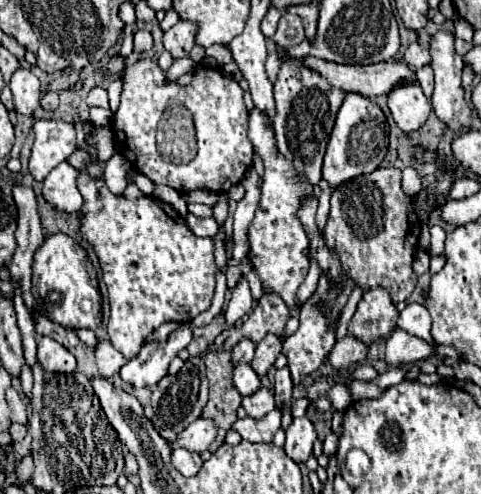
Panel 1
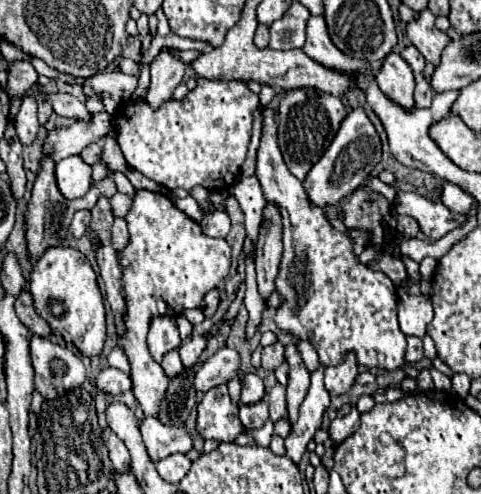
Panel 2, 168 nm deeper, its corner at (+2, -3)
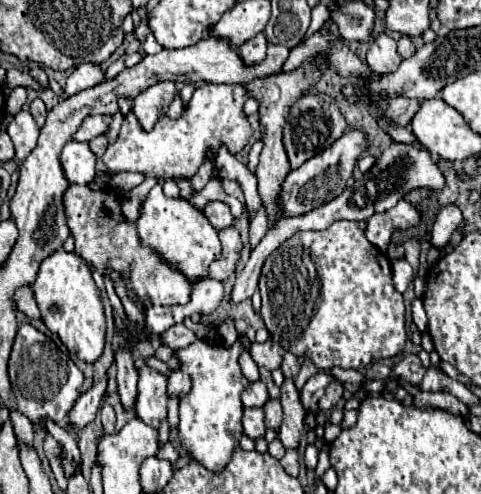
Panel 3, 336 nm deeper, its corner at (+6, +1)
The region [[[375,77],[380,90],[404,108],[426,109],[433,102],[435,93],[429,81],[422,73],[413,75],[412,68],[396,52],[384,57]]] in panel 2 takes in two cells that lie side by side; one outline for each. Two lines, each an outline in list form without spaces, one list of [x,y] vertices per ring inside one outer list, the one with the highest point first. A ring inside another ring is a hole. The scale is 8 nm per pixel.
[[[389,52],[384,57],[380,70],[375,74],[378,87],[388,98],[391,98],[400,106],[414,108],[413,88],[415,87],[415,75],[409,64],[396,52]]]
[[[422,73],[415,74],[415,87],[413,88],[413,103],[416,109],[426,109],[431,106],[435,93],[429,87],[429,81]]]

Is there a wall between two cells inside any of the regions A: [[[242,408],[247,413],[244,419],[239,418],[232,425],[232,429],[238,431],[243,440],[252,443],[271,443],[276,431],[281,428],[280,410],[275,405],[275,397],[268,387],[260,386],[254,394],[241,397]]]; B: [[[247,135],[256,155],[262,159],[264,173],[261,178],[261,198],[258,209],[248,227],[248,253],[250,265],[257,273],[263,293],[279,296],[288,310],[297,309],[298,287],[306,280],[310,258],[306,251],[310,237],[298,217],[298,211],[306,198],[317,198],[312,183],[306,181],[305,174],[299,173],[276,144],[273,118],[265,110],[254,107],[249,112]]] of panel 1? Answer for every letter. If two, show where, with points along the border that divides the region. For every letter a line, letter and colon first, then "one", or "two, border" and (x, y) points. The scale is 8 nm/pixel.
A: two, border (277, 408), (270, 410), (259, 418), (247, 416)
B: one

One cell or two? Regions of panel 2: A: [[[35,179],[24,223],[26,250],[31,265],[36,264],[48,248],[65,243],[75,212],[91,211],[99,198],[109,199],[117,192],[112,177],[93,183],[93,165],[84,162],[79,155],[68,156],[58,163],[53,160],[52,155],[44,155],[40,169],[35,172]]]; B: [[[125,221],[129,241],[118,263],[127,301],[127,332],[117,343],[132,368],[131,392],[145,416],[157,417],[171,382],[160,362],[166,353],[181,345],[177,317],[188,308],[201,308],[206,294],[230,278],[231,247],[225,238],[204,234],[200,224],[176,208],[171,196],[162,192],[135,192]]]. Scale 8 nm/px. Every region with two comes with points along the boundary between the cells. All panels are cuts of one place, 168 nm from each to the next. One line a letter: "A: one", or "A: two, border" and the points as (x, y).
A: two, border (56, 162), (54, 173), (57, 188), (69, 199), (80, 197), (93, 183)
B: two, border (176, 317), (173, 314), (155, 315), (149, 321), (146, 334), (147, 348), (159, 363)

